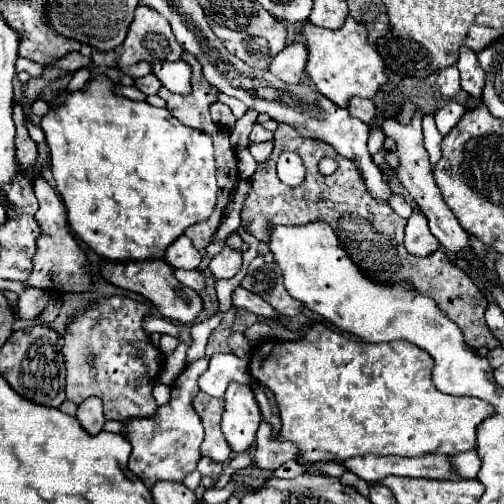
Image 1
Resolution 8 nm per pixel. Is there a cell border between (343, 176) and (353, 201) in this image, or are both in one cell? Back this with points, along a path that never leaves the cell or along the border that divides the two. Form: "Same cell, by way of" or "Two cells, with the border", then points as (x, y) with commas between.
Same cell, by way of (347, 189)

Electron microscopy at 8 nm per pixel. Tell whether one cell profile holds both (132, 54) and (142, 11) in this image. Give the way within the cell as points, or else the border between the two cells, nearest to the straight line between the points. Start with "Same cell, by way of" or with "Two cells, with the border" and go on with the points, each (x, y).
Same cell, by way of (140, 33)

